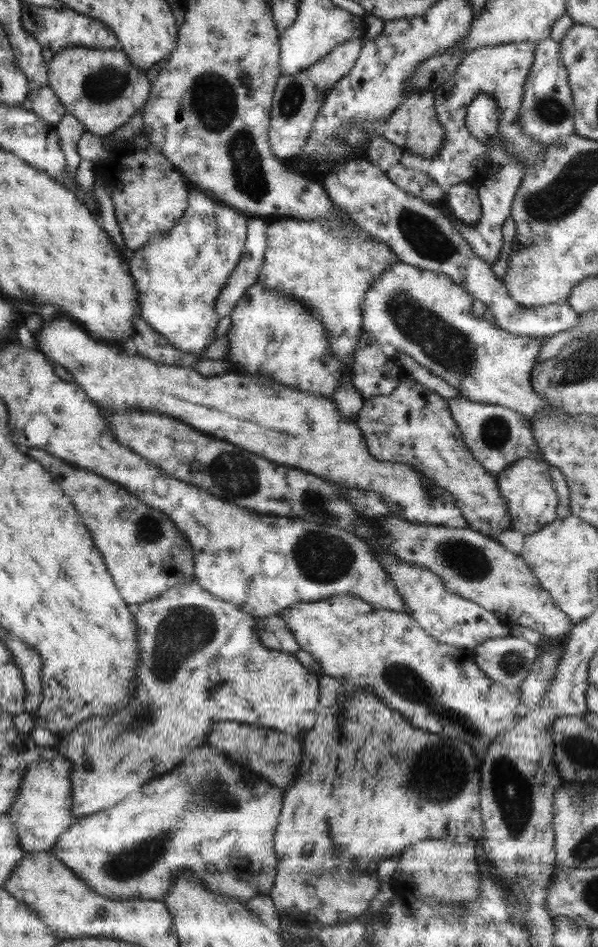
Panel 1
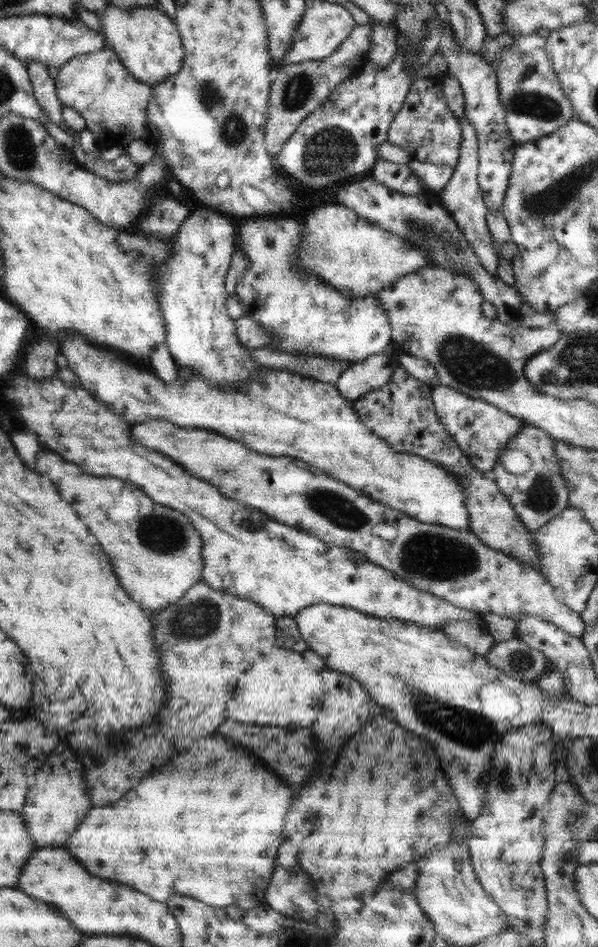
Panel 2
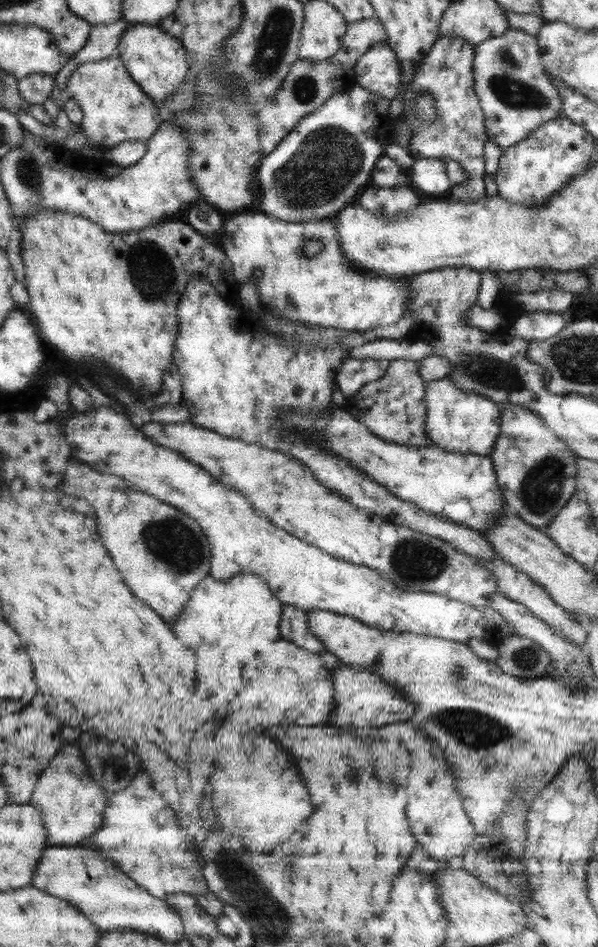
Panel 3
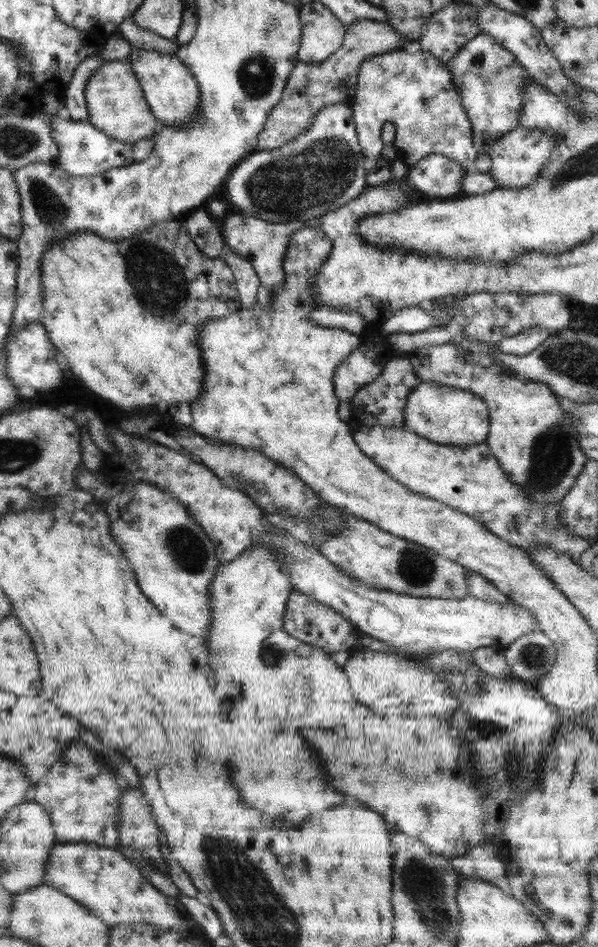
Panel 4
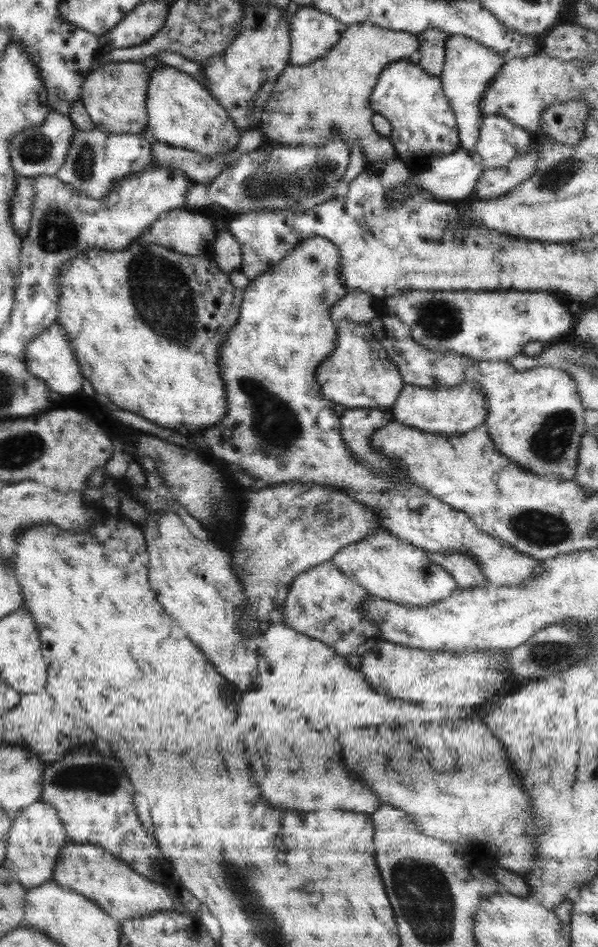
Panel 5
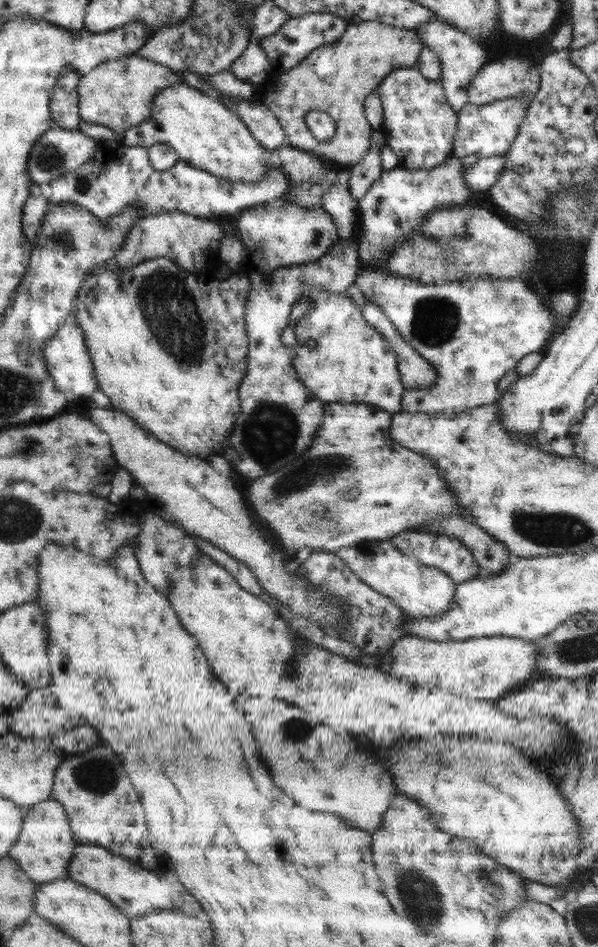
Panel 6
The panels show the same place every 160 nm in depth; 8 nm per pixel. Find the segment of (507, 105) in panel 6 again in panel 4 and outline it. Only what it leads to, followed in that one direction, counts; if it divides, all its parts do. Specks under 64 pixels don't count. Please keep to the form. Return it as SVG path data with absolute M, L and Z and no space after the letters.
M519 126L512 131L503 133L491 145L488 150L488 156L491 161L489 174L497 188L504 190L517 190L525 188L529 182L540 173L541 169L546 167L548 158L554 153L556 138L539 129L527 129Z

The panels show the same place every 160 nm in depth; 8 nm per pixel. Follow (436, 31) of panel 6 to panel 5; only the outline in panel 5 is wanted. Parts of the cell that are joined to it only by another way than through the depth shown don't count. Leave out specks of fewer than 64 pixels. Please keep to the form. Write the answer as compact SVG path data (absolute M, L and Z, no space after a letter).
M449 35L444 40L445 56L442 63L442 70L438 76L441 82L441 91L447 99L457 124L458 146L461 149L474 150L478 141L479 124L483 113L478 107L478 102L483 92L487 92L489 82L497 74L497 70L505 64L505 59L499 54L487 49L485 45L479 44L476 40L461 35Z

